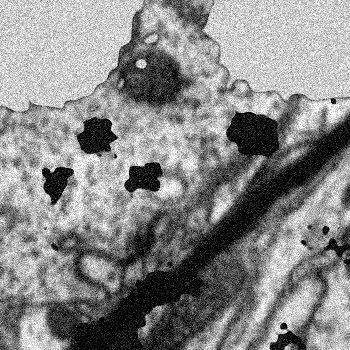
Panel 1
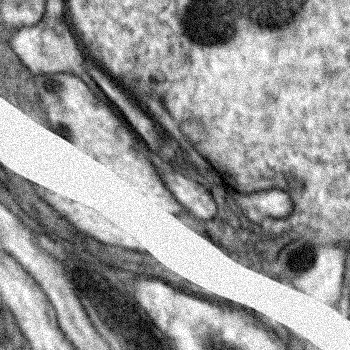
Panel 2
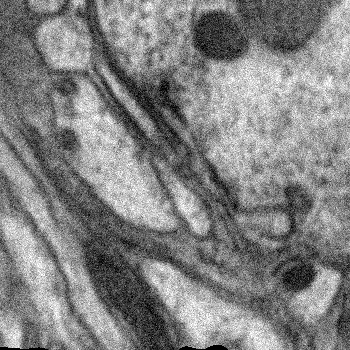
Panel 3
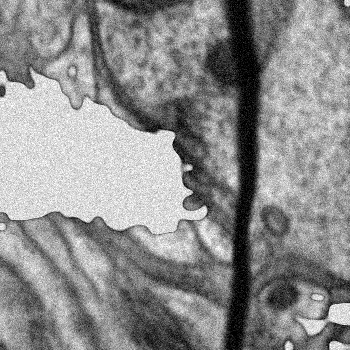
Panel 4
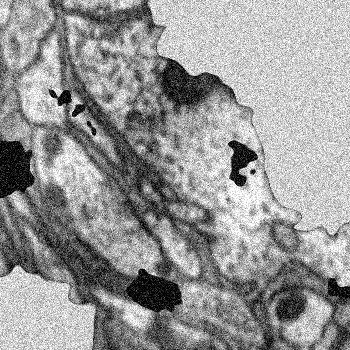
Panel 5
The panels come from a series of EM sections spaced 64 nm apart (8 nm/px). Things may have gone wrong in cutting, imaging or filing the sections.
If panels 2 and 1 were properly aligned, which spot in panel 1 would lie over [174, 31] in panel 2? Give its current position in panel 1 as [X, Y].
[191, 93]

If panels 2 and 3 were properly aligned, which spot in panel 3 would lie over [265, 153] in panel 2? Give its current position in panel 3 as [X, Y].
[272, 166]

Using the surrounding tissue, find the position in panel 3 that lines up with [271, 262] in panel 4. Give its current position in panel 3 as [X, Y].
[291, 239]

